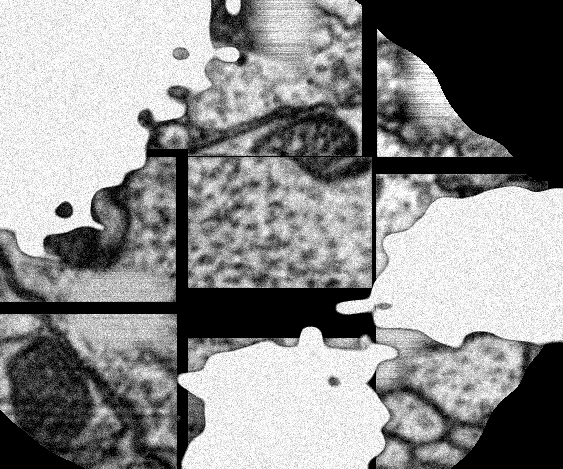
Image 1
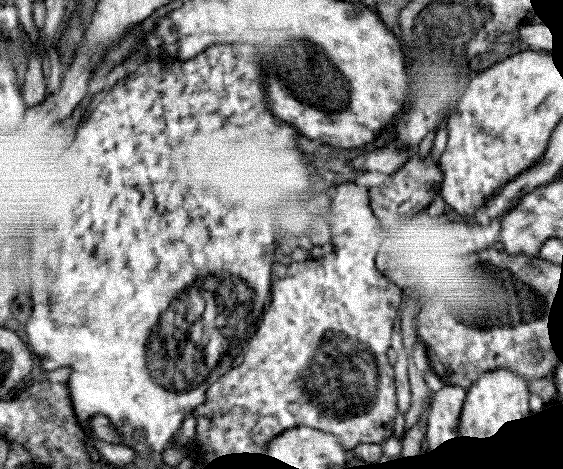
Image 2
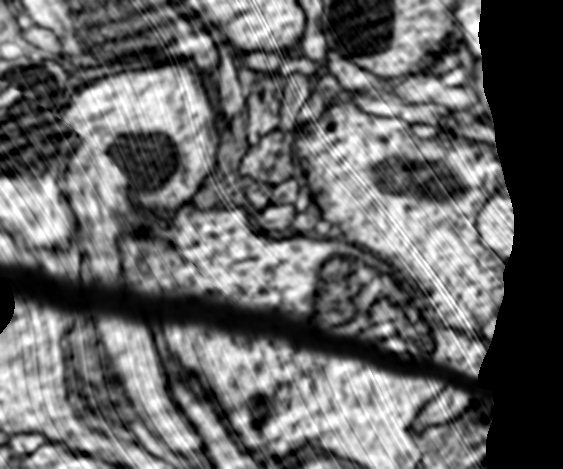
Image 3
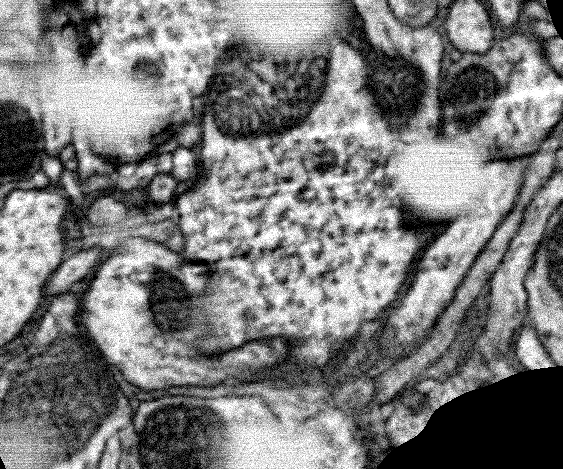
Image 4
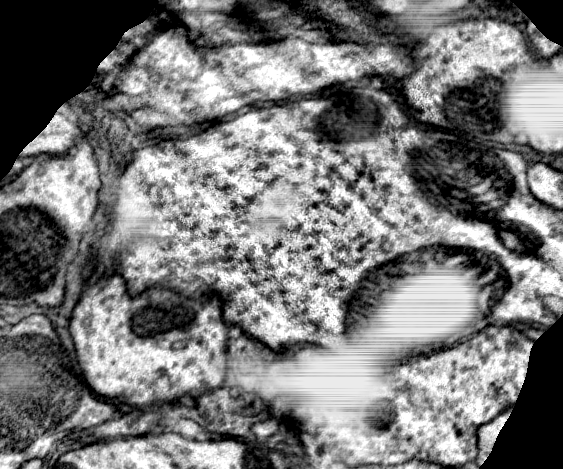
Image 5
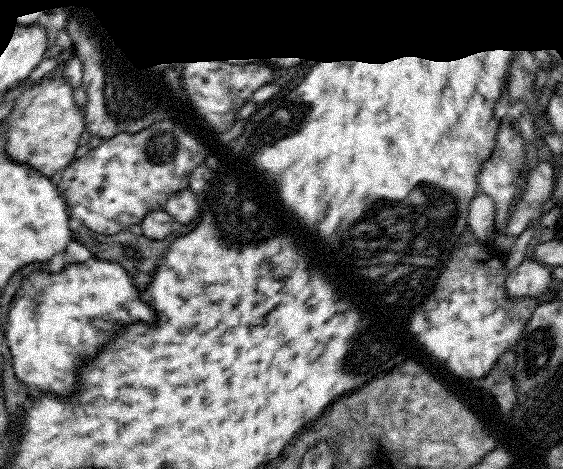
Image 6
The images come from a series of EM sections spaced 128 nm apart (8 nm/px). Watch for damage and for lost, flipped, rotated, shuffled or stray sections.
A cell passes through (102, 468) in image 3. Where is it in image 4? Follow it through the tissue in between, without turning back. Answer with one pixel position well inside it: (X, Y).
(533, 356)

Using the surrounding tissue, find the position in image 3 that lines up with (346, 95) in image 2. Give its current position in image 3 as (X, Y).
(158, 146)

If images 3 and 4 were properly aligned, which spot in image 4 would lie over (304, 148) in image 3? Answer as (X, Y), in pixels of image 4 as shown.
(130, 161)

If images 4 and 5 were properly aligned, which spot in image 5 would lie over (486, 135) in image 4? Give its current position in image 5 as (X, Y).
(451, 82)

